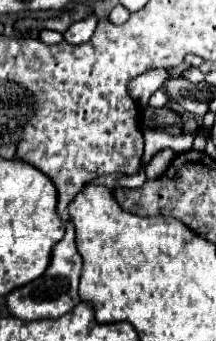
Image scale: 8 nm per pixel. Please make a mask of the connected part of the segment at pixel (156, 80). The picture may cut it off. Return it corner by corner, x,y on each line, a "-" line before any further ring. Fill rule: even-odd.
150,70
146,74
140,74
140,78
134,78
134,82
130,82
130,96
134,98
134,102
138,102
140,108
144,108
148,104
148,98
170,78
170,74
166,70

